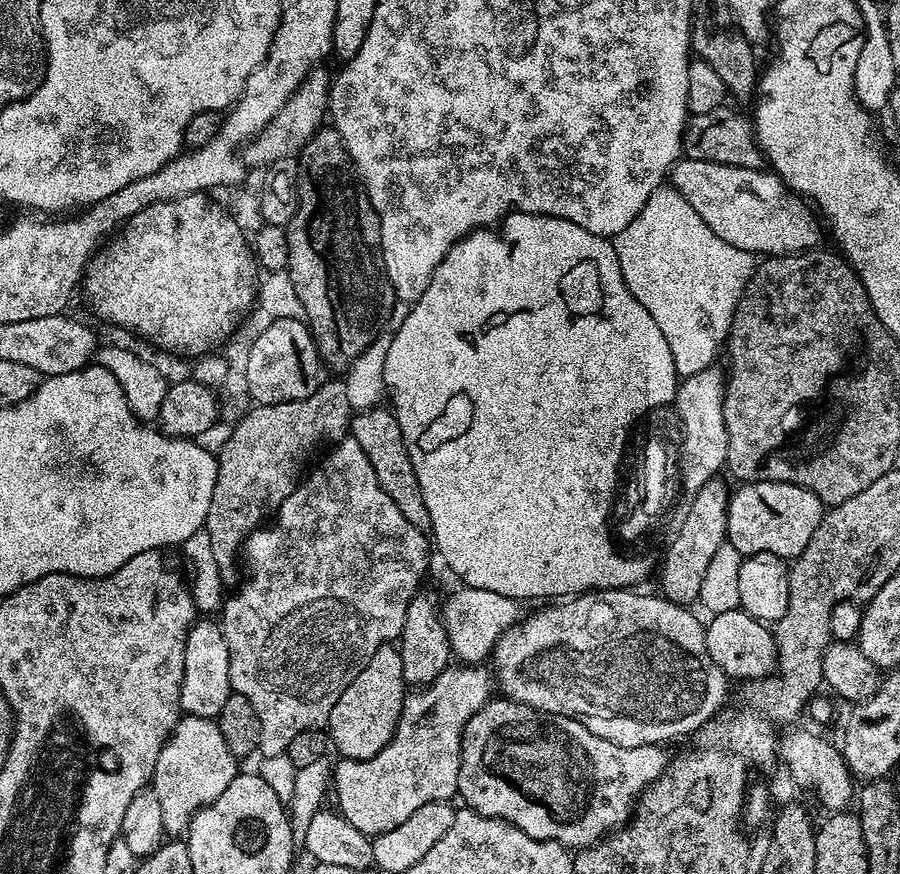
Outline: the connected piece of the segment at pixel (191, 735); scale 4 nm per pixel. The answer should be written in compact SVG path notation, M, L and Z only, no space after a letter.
M185 715L176 721L176 729L172 731L172 735L158 754L156 769L152 771L150 781L151 791L156 794L162 808L162 826L169 837L176 838L187 833L188 824L196 815L196 811L214 803L218 794L222 794L222 790L226 790L226 786L234 782L234 778L238 775L236 764L238 757L230 750L230 746L226 746L220 725L215 719L207 720L201 716Z

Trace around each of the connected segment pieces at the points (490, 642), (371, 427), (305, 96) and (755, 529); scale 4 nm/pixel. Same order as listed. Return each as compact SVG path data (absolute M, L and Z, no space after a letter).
M460 586L460 589L442 604L444 625L453 653L457 657L461 656L464 659L461 661L468 666L476 666L487 661L504 629L511 628L521 619L520 608L522 608L521 601L511 600L502 594L494 594L494 590Z
M384 406L367 408L365 412L356 412L352 417L350 434L362 446L366 458L370 458L370 466L374 466L374 478L378 478L378 486L390 494L390 502L398 506L406 522L419 532L431 533L430 510L426 510L426 498L422 498L422 486L418 486L418 474L414 474L414 466L410 462L410 454L406 450L406 442L402 438L402 430L396 421L395 411Z
M320 66L314 68L294 95L287 100L279 114L273 118L272 123L268 124L252 143L244 146L242 159L245 165L262 168L283 157L295 155L321 127L328 112L328 95L331 92L332 81L331 75L328 76L322 69Z
M753 480L744 482L739 485L740 489L733 491L728 498L728 534L726 537L727 543L734 546L734 550L738 550L741 557L753 556L759 552L769 552L775 556L783 556L785 558L795 558L802 554L802 550L806 550L806 546L810 542L810 538L814 538L814 530L818 530L820 520L823 518L826 511L826 505L818 499L810 490L806 490L802 486L794 486L786 482L770 482L769 480Z

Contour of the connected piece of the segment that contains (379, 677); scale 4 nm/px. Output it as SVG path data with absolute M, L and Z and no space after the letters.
M384 644L374 653L374 658L366 662L362 674L358 674L358 678L354 678L354 682L342 690L342 698L334 702L334 710L330 710L326 725L331 747L335 751L337 748L341 752L339 755L349 760L374 758L374 754L378 754L378 750L392 740L405 695L399 647Z

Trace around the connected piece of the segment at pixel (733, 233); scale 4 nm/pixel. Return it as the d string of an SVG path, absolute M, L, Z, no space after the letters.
M695 159L677 160L672 166L670 184L682 194L682 198L686 198L686 202L690 202L690 206L694 206L694 214L698 214L698 218L702 218L722 242L730 242L730 246L738 246L738 250L765 257L807 252L821 243L821 221L817 213L789 190L775 172Z

